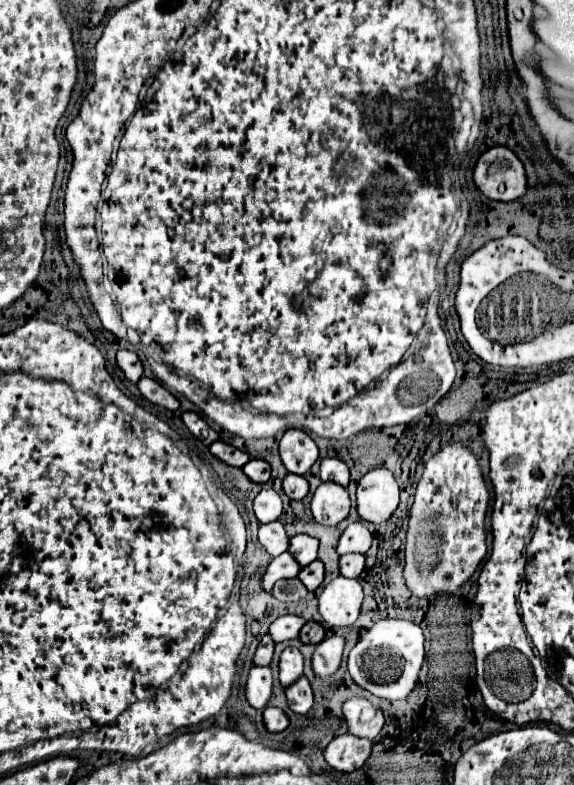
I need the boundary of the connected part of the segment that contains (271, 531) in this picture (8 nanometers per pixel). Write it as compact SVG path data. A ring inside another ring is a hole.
M273 520L269 524L261 524L259 528L259 542L265 546L265 550L271 556L279 556L289 548L289 538L285 534L285 526L279 520Z

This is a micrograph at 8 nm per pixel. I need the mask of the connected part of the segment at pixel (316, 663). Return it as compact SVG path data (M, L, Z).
M335 634L319 642L313 652L313 672L321 678L335 674L341 664L343 648L345 648L345 638L335 636Z

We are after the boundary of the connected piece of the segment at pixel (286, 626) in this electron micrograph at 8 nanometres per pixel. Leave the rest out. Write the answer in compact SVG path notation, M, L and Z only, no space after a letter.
M287 614L287 616L281 616L277 618L271 626L269 626L269 634L275 642L285 642L285 640L293 640L299 636L303 624L307 620L301 618L301 616L295 616L295 614Z

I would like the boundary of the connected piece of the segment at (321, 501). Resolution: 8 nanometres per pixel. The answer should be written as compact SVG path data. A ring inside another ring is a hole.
M323 482L311 500L311 512L319 524L337 526L349 516L351 498L345 486L337 482Z

